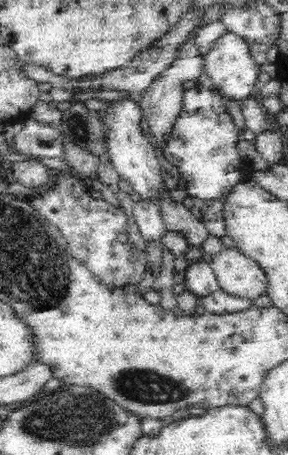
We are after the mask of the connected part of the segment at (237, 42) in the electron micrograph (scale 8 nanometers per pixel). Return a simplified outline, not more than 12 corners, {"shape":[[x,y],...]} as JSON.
{"shape":[[228,31],[205,54],[204,79],[227,100],[253,97],[259,66]]}

